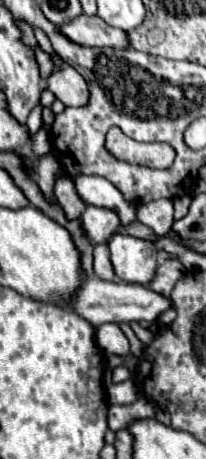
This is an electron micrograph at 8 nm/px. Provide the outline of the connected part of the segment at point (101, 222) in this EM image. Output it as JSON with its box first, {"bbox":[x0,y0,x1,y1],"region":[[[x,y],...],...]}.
{"bbox":[82,206,120,244],"region":[[[86,206],[86,210],[82,212],[82,224],[88,238],[94,244],[102,244],[102,242],[108,242],[110,234],[120,226],[120,218],[110,208]]]}

